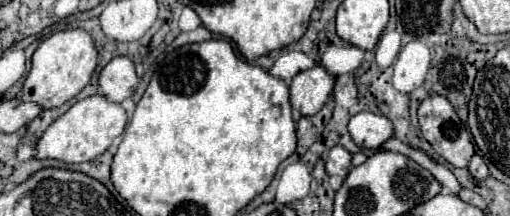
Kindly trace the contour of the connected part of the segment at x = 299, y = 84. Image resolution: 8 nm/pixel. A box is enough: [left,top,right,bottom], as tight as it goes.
[290,65,334,115]

